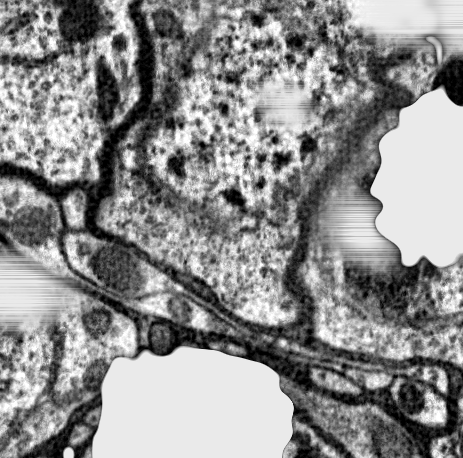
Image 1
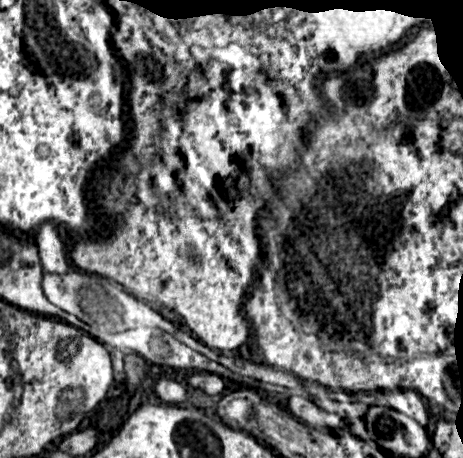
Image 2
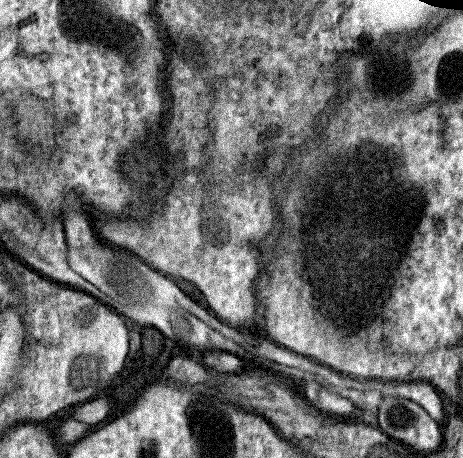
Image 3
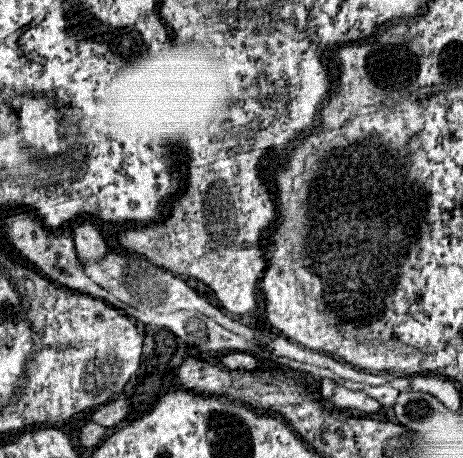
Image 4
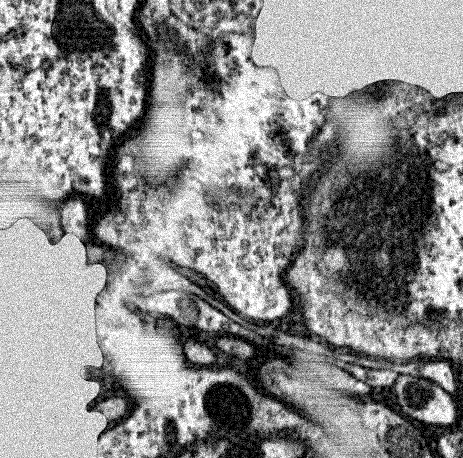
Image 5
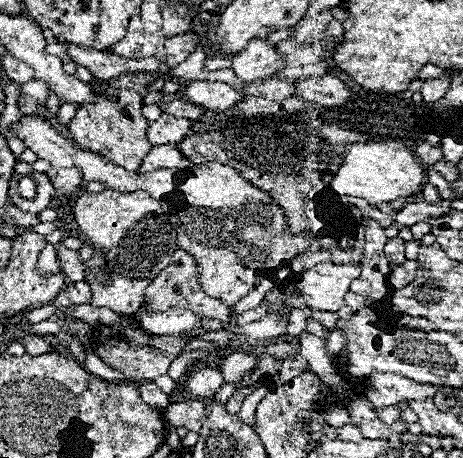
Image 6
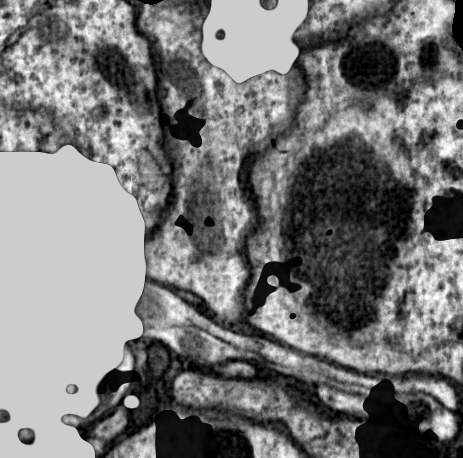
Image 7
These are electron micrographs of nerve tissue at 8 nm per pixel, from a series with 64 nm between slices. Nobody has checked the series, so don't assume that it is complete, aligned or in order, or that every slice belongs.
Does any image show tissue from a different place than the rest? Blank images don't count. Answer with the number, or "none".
6

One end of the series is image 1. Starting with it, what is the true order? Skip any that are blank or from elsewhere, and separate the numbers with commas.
1, 5, 2, 3, 4, 7

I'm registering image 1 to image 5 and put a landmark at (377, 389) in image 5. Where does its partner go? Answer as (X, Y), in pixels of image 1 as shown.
(373, 395)

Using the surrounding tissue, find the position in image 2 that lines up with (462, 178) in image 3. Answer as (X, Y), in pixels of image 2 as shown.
(435, 187)

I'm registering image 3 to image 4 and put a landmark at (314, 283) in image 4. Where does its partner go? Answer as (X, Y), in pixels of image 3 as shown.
(304, 289)

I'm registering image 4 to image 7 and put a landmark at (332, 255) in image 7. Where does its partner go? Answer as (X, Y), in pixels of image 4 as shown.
(345, 253)

